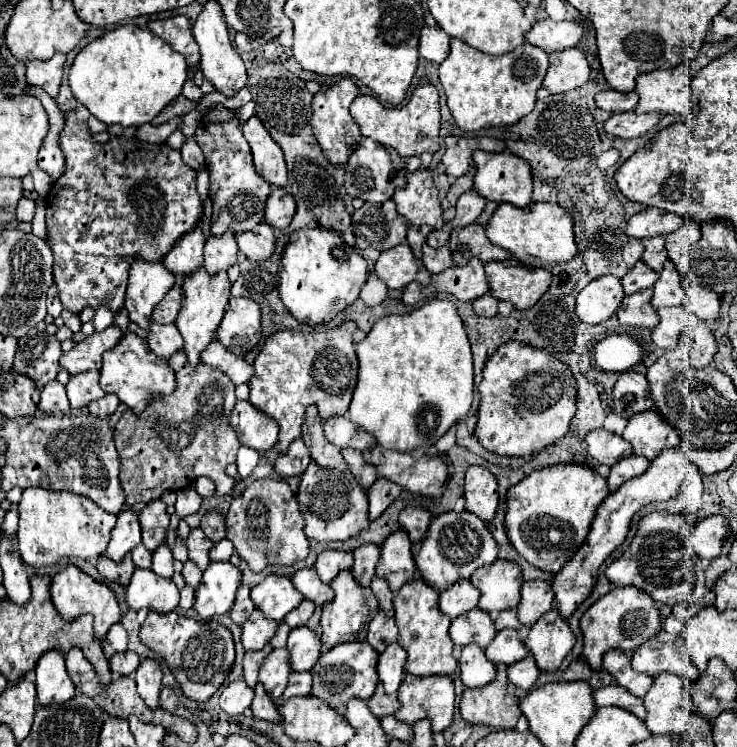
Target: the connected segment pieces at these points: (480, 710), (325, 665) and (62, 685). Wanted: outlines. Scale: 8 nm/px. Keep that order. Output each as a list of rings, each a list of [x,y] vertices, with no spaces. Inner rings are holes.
[[[497,667],[497,679],[481,689],[465,689],[459,713],[471,725],[487,725],[493,729],[515,729],[521,709],[515,687],[507,679],[507,667]]]
[[[365,641],[335,645],[333,649],[321,653],[319,661],[311,669],[311,675],[313,675],[311,695],[315,695],[317,699],[327,703],[339,715],[345,715],[349,699],[357,697],[357,699],[367,701],[375,693],[375,687],[379,683],[379,677],[377,677],[377,671],[375,671],[377,659],[379,659],[379,653]]]
[[[47,651],[37,663],[37,703],[43,707],[61,705],[75,695],[75,685],[65,671],[65,657],[59,651]]]

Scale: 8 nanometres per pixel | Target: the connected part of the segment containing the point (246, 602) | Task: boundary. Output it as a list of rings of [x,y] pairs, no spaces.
[[[241,585],[239,591],[237,591],[235,607],[233,607],[233,611],[231,611],[229,615],[231,615],[231,619],[241,627],[241,625],[247,621],[247,617],[251,615],[253,609],[255,609],[255,603],[253,603],[251,597],[249,597],[249,587],[247,587],[247,585]]]

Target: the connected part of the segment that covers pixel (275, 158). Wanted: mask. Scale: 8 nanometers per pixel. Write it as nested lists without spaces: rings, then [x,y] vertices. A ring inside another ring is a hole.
[[[251,117],[243,125],[243,135],[253,151],[253,163],[255,163],[255,169],[259,171],[259,175],[275,187],[285,187],[287,167],[285,167],[281,147],[271,139],[271,135],[263,127],[263,123],[259,123],[257,117]]]

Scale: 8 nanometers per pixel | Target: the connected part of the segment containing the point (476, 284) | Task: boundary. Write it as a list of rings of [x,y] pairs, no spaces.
[[[471,259],[467,267],[451,267],[431,277],[431,285],[439,295],[453,295],[459,301],[475,301],[487,293],[487,275],[479,259]]]

